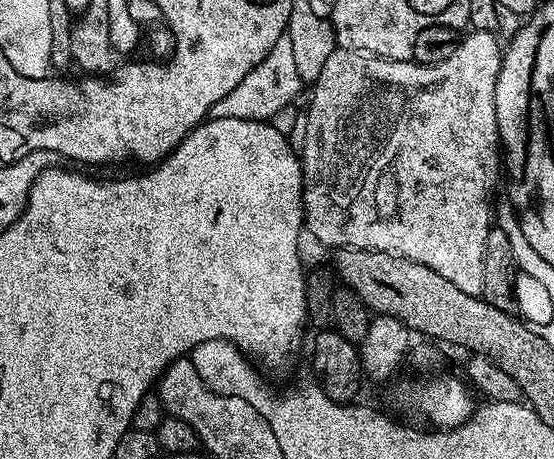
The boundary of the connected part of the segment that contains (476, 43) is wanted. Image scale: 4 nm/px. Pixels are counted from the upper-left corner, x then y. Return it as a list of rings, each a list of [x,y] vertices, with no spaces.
[[[495,32],[491,33],[472,33],[468,38],[461,40],[456,46],[454,55],[437,65],[421,65],[415,60],[410,61],[387,61],[381,57],[370,57],[362,53],[349,53],[348,50],[337,48],[335,53],[326,59],[318,79],[311,86],[312,98],[308,101],[308,122],[304,125],[304,153],[302,149],[302,168],[304,171],[304,224],[307,232],[312,232],[324,245],[332,245],[333,250],[338,249],[369,249],[379,253],[393,253],[396,257],[405,257],[414,263],[422,263],[430,267],[430,271],[438,271],[442,279],[450,279],[454,287],[466,291],[472,297],[479,297],[482,291],[482,263],[484,262],[484,252],[486,251],[486,235],[494,221],[494,209],[490,202],[493,200],[492,188],[496,185],[496,176],[502,173],[502,146],[500,144],[500,132],[496,122],[496,108],[494,107],[494,87],[498,79],[500,70],[500,58],[502,56],[502,45]]]

